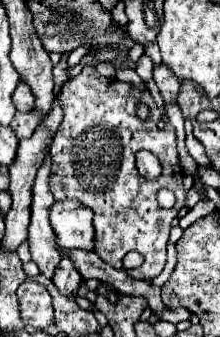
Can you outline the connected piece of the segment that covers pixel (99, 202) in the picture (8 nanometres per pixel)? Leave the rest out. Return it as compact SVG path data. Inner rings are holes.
M84 65L78 77L66 81L66 85L62 85L62 91L58 93L58 101L62 105L64 119L62 125L58 127L58 137L54 137L54 145L50 145L50 155L52 155L50 189L54 193L54 199L72 197L78 199L82 205L90 207L94 211L94 229L96 229L94 253L98 253L98 257L104 263L122 269L124 255L128 251L138 251L144 257L144 263L136 269L128 269L126 273L138 281L150 281L152 277L160 275L166 265L166 243L170 235L170 223L184 207L184 199L186 199L186 191L182 187L184 171L178 163L174 127L166 123L164 129L158 129L156 123L162 119L162 111L156 107L148 91L140 91L132 83L102 77L94 65ZM138 103L146 103L150 109L150 117L146 121L142 121L136 113ZM142 149L154 153L162 161L162 175L156 181L146 181L136 171L134 155ZM164 187L176 195L176 203L172 209L162 209L156 201L156 193Z

